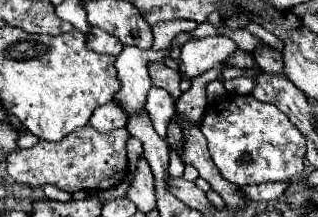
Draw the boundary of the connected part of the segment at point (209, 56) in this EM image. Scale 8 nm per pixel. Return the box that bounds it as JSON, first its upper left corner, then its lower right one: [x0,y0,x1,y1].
[179,35,237,79]

